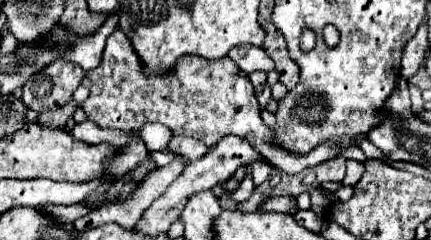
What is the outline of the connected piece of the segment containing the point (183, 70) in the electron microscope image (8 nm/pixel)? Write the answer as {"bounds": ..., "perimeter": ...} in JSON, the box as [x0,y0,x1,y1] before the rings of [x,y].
{"bounds":[37,29,365,175],"perimeter":[[[115,29],[109,35],[101,65],[85,73],[83,85],[89,89],[89,97],[81,105],[71,100],[59,109],[39,113],[37,125],[53,130],[61,129],[81,107],[87,119],[95,121],[103,129],[121,129],[133,133],[147,121],[159,121],[175,135],[199,139],[209,147],[217,145],[217,141],[225,135],[237,135],[245,137],[253,149],[257,149],[257,153],[261,153],[261,157],[273,167],[291,175],[339,157],[343,149],[357,145],[357,139],[365,137],[333,137],[333,141],[325,141],[305,155],[289,153],[273,141],[273,129],[267,127],[259,115],[259,103],[251,81],[229,57],[209,61],[197,55],[187,55],[181,57],[177,69],[173,69],[169,75],[145,75],[131,41],[125,37],[125,33],[121,33],[121,29]]]}

